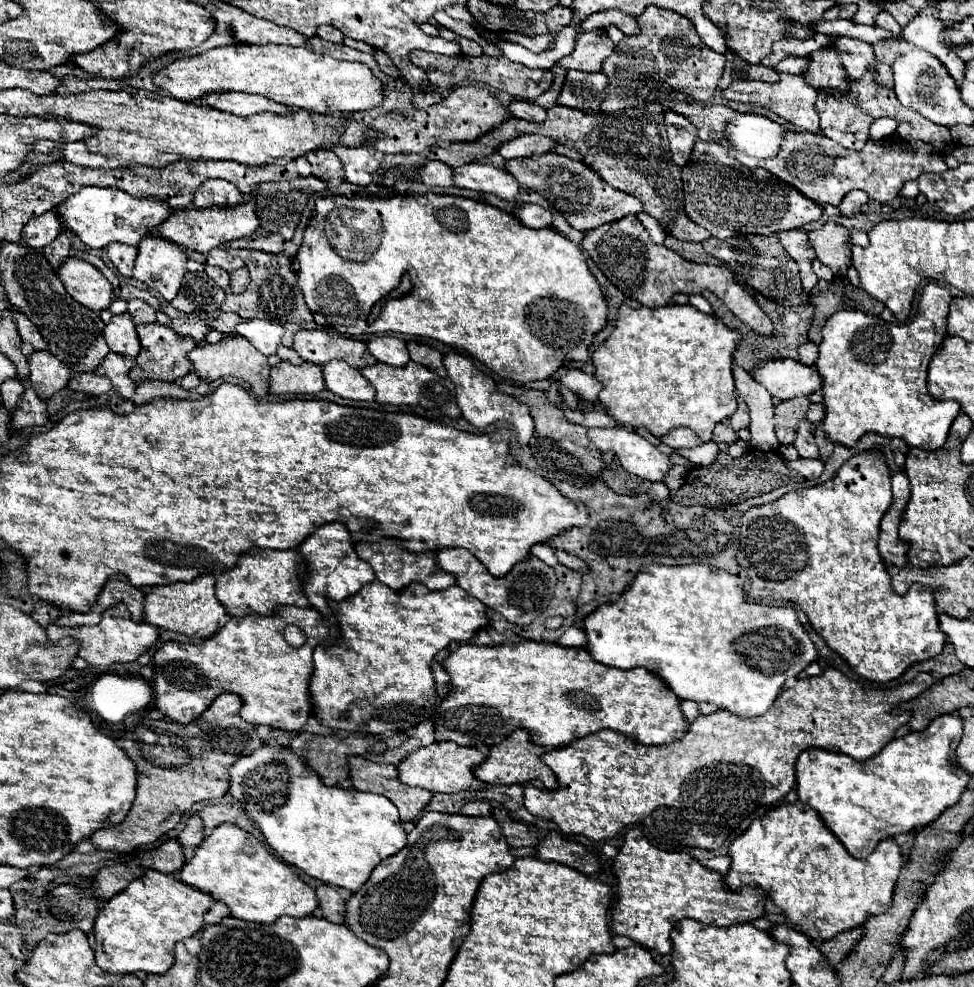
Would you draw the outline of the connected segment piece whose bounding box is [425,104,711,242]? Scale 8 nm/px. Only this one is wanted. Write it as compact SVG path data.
M645 104L637 108L629 108L623 112L597 112L597 114L583 114L573 108L553 106L547 110L547 120L543 124L531 124L519 118L507 120L507 124L495 128L491 134L479 138L479 142L471 144L451 144L449 150L445 148L431 148L425 162L439 160L451 168L459 168L461 164L483 160L485 156L493 154L499 144L505 140L513 140L521 134L541 134L557 140L563 146L575 148L583 154L585 164L591 166L607 184L615 186L621 192L633 194L643 202L647 214L655 216L663 230L677 240L685 242L705 242L711 234L697 224L693 224L685 210L683 210L683 182L679 166L671 160L667 132L663 128L663 106L661 104Z

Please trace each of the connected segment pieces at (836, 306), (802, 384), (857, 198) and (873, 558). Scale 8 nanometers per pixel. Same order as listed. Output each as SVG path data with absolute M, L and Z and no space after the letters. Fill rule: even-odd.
M837 276L833 282L819 280L809 296L815 308L815 318L809 328L809 340L813 344L821 342L821 330L825 322L839 310L861 310L869 316L879 316L885 310L883 302L869 296L863 288L849 284L847 276Z
M795 360L763 362L753 372L753 378L759 384L763 384L773 398L779 398L779 400L809 396L821 388L819 372Z
M853 190L849 192L843 202L839 204L839 210L845 214L845 216L857 216L861 212L861 206L869 200L869 196L865 192L859 192L859 190Z
M865 450L847 460L825 484L787 492L783 498L743 514L737 550L737 562L751 578L751 598L797 602L827 646L843 656L859 676L873 682L895 680L913 664L935 658L947 640L939 628L933 590L913 584L905 596L895 594L887 566L879 556L879 522L891 504L889 478L883 452Z

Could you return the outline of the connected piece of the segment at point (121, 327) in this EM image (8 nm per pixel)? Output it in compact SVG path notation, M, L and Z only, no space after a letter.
M127 312L113 316L109 320L109 324L105 326L103 336L105 336L111 352L115 352L119 356L129 356L129 358L135 358L139 354L141 344L139 344L137 332L135 332L135 324Z

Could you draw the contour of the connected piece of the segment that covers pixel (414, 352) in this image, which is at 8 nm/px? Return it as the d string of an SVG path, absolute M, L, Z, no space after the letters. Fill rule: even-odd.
M407 342L407 350L409 350L409 356L413 362L419 362L431 370L441 370L443 364L443 356L439 350L427 346L427 344L419 344L419 342Z

